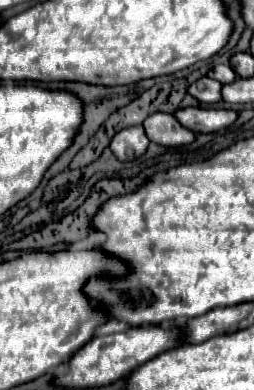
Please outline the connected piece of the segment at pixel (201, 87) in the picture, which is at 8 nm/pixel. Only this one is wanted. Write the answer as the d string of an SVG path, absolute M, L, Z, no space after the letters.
M202 77L188 87L188 93L202 103L216 103L216 101L220 101L220 89L222 89L222 85L218 81L214 81L210 77Z

